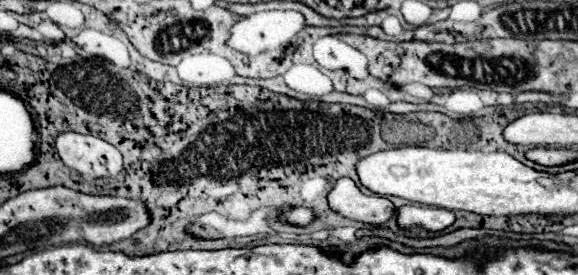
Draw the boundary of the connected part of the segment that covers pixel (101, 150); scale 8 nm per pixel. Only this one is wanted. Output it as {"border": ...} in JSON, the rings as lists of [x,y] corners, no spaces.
{"border":[[[62,133],[56,139],[56,149],[66,167],[90,179],[116,177],[122,171],[120,151],[94,135]]]}

